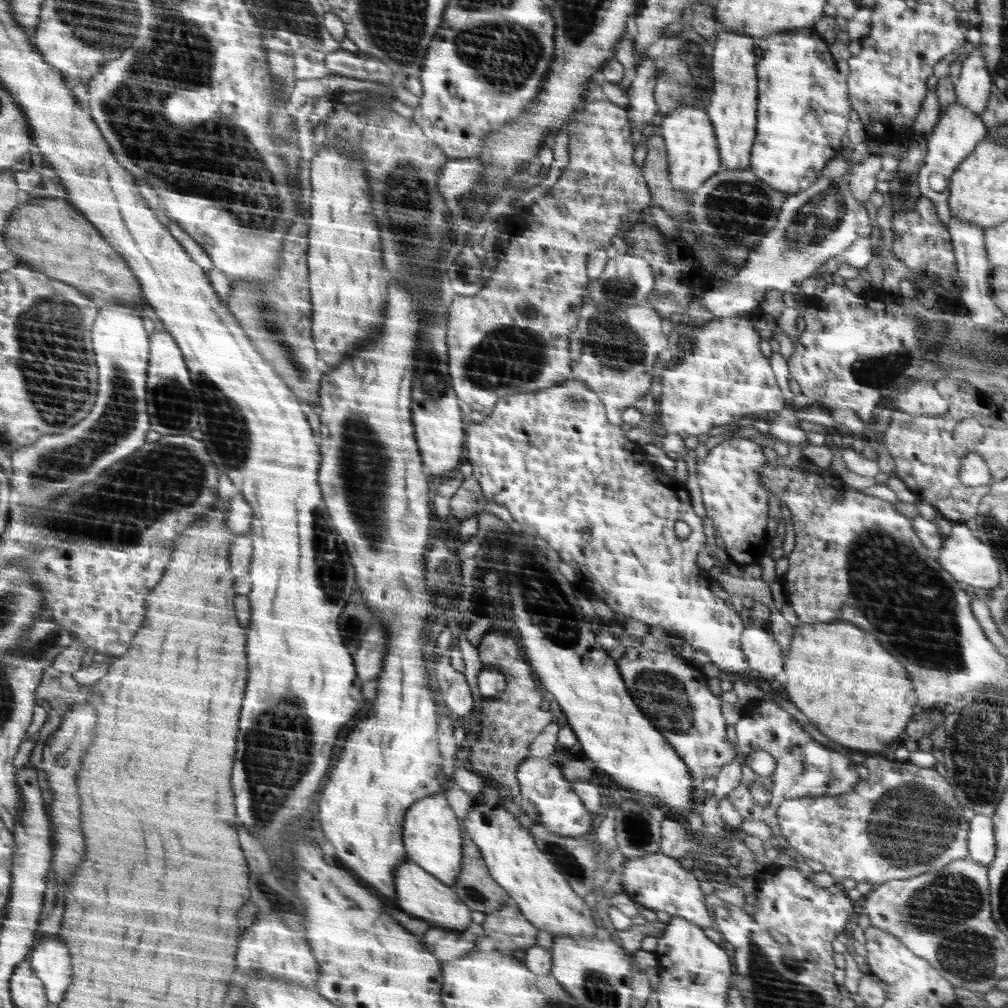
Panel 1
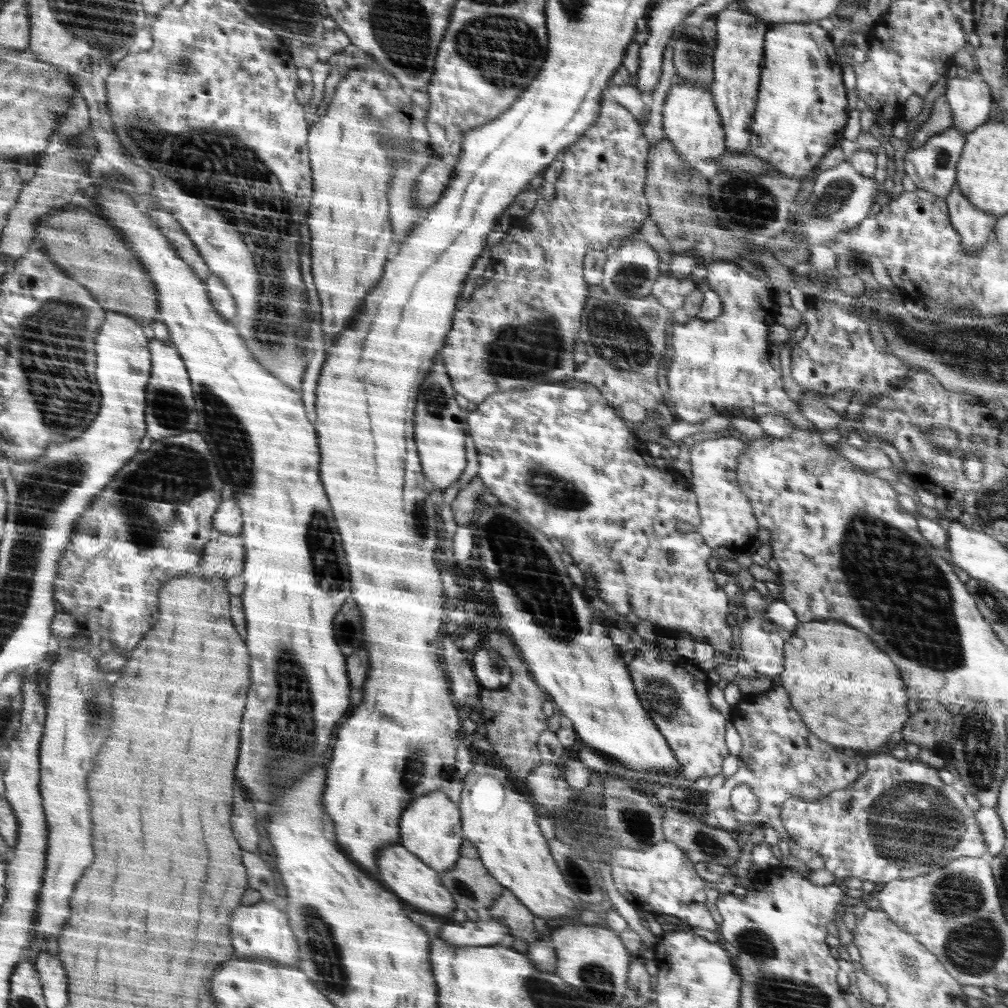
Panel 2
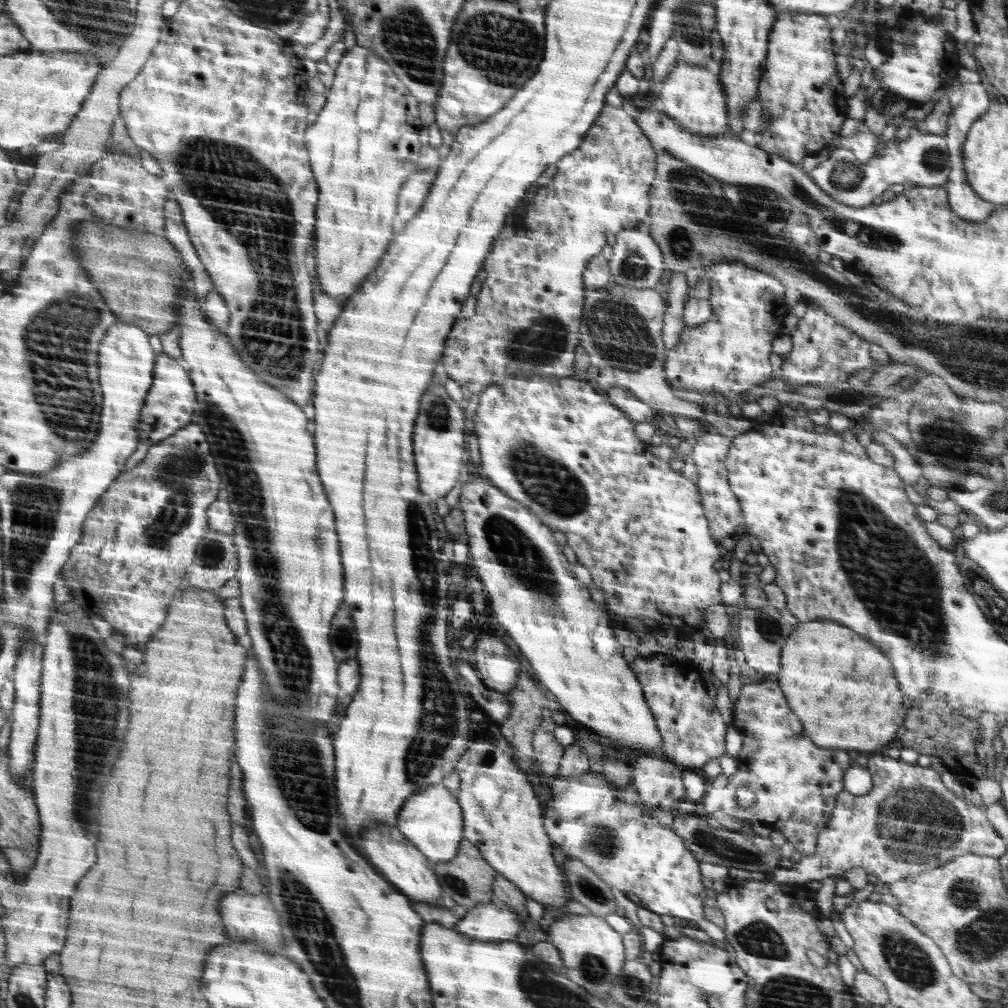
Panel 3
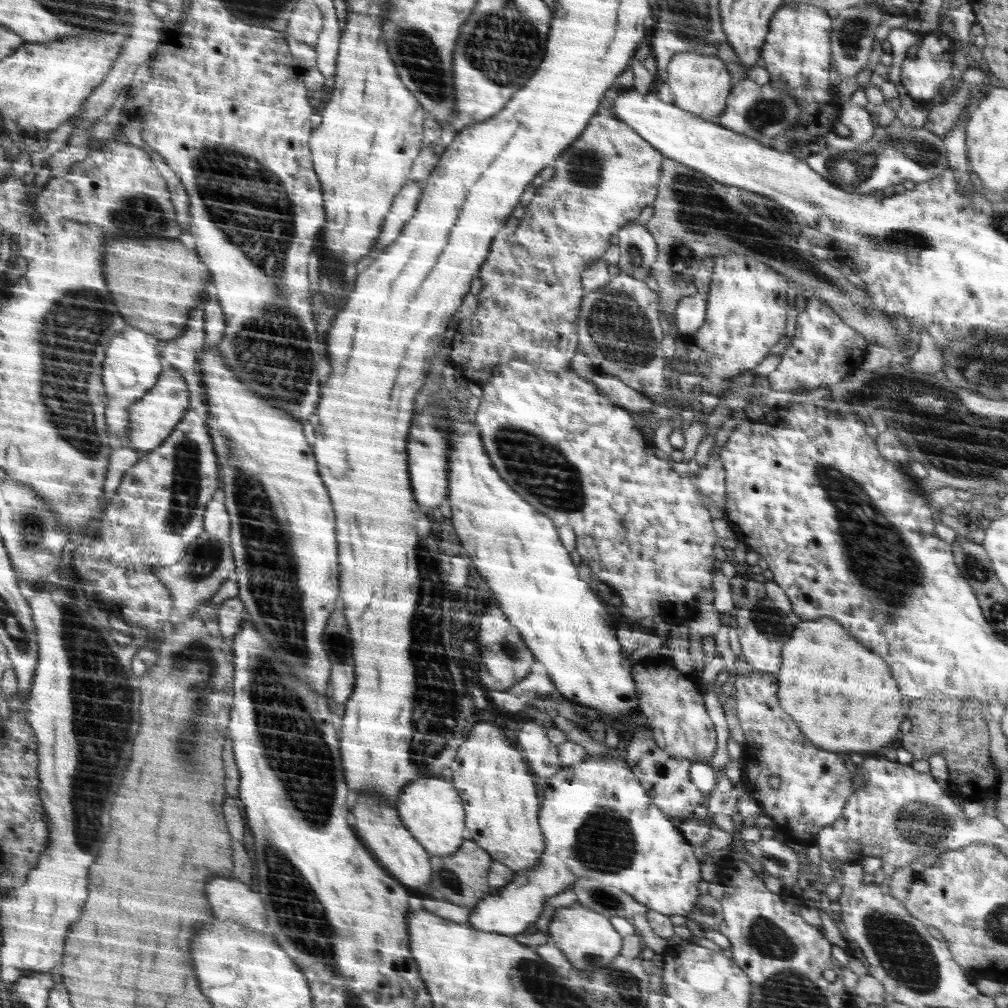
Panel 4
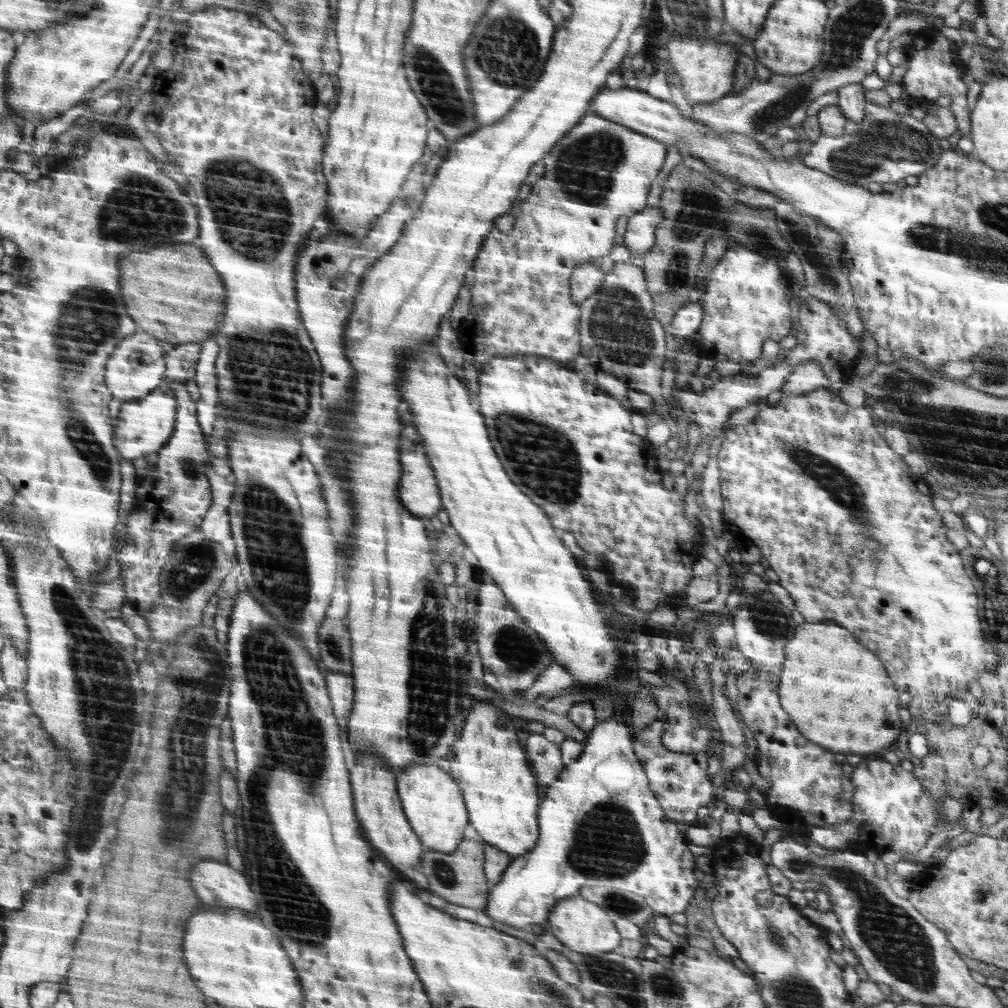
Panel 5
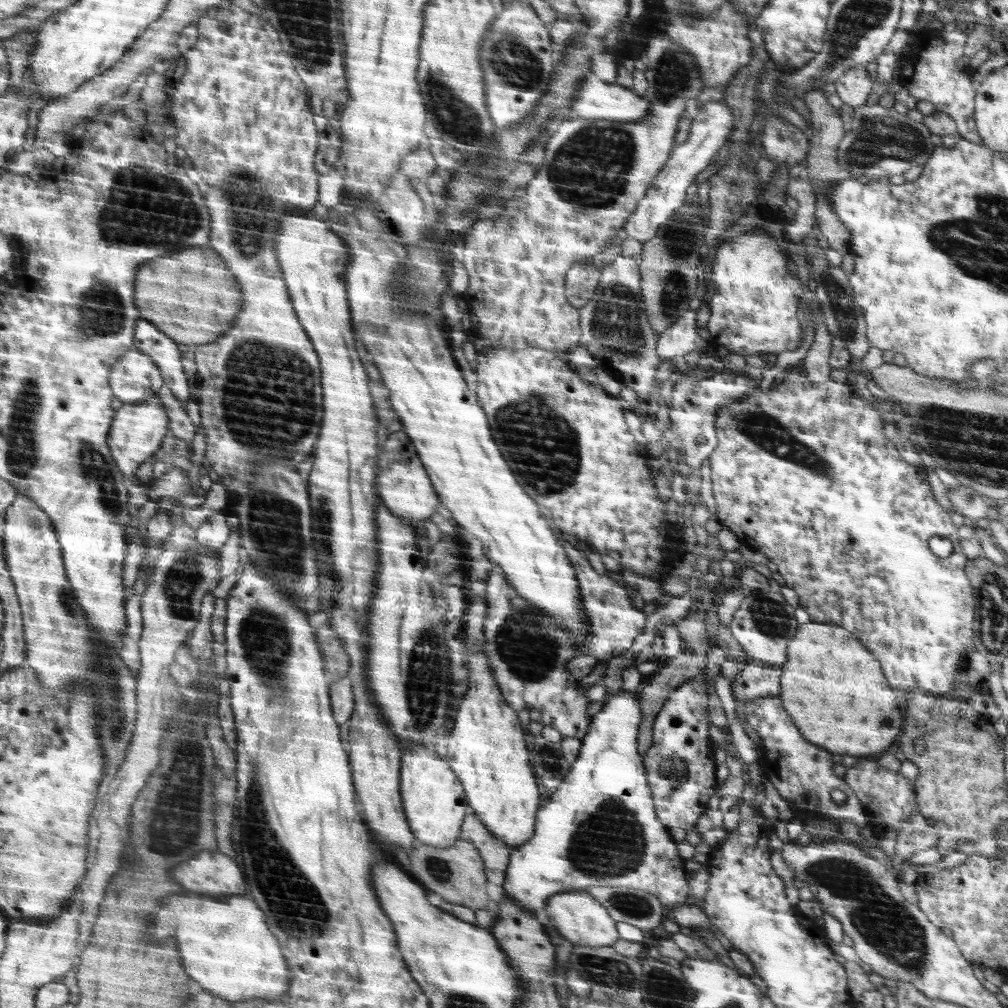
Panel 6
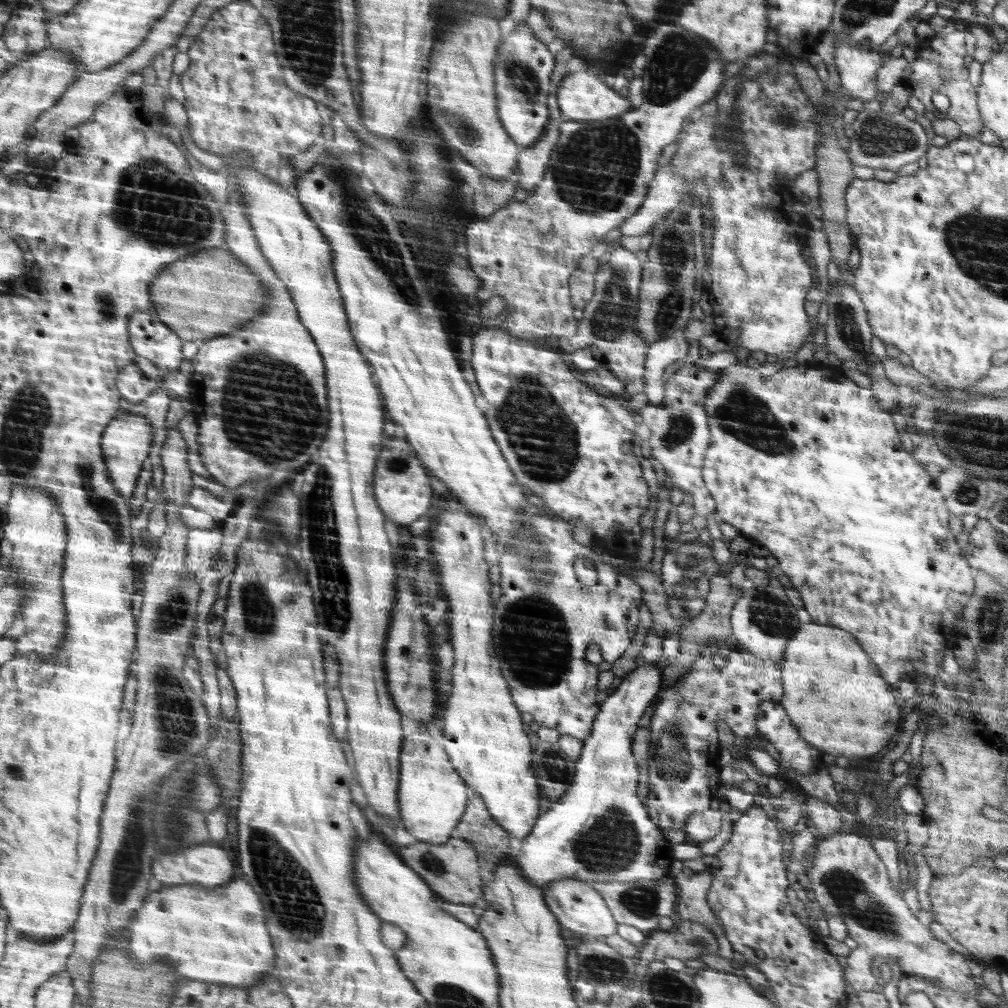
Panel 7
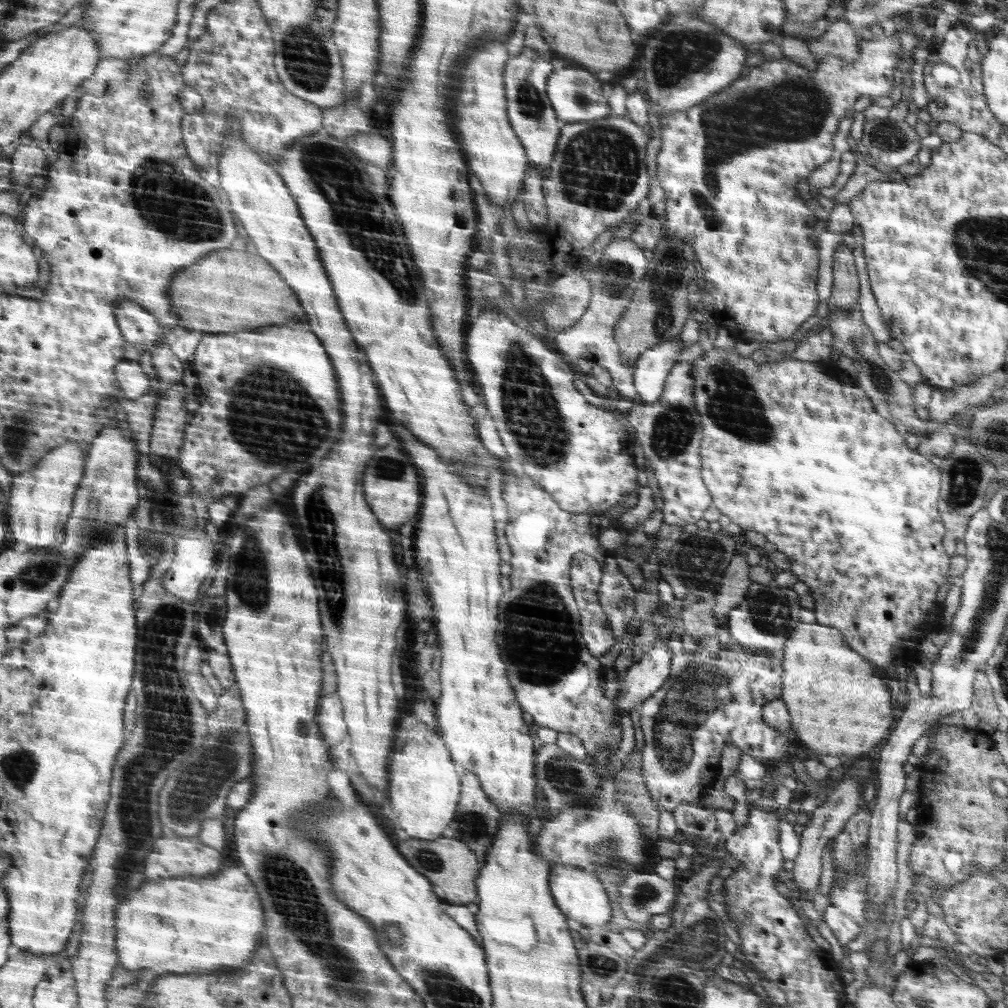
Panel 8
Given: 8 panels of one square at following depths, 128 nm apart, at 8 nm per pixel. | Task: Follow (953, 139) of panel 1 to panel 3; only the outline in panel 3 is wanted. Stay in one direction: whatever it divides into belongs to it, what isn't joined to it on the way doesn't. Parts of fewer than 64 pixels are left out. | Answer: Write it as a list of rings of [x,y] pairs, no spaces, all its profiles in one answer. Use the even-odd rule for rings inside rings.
[[[912,129],[910,135],[902,142],[890,141],[885,144],[884,151],[870,161],[860,163],[854,153],[848,148],[833,149],[827,160],[810,172],[826,194],[834,194],[838,202],[846,206],[866,206],[874,198],[882,195],[892,184],[911,183],[914,186],[945,186],[950,175],[950,157],[945,138],[942,135],[920,135]]]

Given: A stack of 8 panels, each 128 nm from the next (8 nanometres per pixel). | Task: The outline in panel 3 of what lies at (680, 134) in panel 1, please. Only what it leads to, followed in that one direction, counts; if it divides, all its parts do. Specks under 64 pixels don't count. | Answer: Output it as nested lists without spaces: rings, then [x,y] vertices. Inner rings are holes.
[[[679,59],[663,82],[660,98],[664,104],[664,112],[670,119],[677,120],[682,127],[686,127],[686,131],[702,137],[712,138],[728,132],[725,87],[714,66],[696,66]]]

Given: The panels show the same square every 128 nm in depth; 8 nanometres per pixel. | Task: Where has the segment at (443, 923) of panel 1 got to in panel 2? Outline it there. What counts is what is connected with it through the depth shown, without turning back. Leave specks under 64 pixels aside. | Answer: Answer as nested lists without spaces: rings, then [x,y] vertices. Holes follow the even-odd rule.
[[[398,842],[392,846],[385,846],[377,856],[377,867],[380,880],[386,882],[390,890],[393,890],[398,898],[402,898],[402,902],[412,904],[416,910],[451,921],[452,912],[457,907],[456,899],[441,882],[441,874],[434,871],[429,864],[422,862],[413,851],[406,850],[406,847]]]

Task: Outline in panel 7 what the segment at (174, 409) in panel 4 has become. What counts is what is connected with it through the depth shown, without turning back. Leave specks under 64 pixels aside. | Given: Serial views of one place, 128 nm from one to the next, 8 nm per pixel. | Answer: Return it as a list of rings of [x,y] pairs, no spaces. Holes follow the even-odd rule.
[[[122,414],[113,419],[113,424],[106,429],[102,443],[103,453],[115,480],[114,484],[122,496],[128,500],[132,500],[132,496],[136,492],[140,472],[148,466],[148,458],[150,458],[154,441],[155,428],[153,422],[138,414]]]

